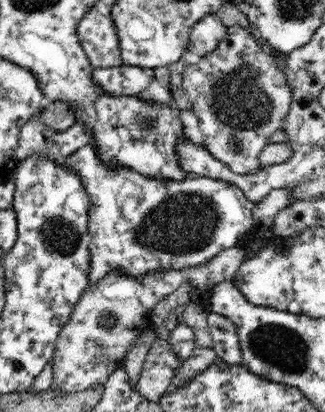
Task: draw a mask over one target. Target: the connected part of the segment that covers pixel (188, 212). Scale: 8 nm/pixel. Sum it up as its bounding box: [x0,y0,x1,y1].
[61,143,256,285]

